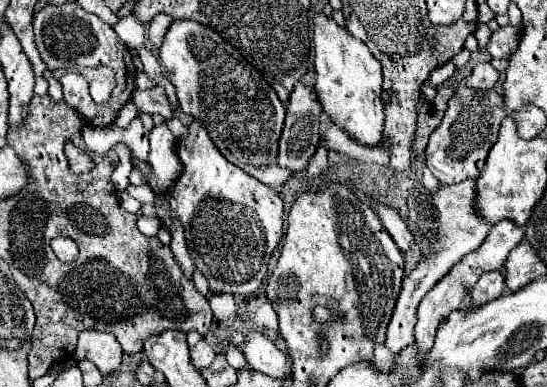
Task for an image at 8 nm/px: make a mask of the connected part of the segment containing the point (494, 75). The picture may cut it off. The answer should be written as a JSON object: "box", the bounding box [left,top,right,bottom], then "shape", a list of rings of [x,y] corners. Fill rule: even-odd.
{"box":[466,62,498,90],"shape":[[[480,62],[472,70],[466,86],[478,88],[478,90],[490,90],[496,84],[496,80],[498,80],[498,72],[492,68],[492,64],[490,62]]]}

